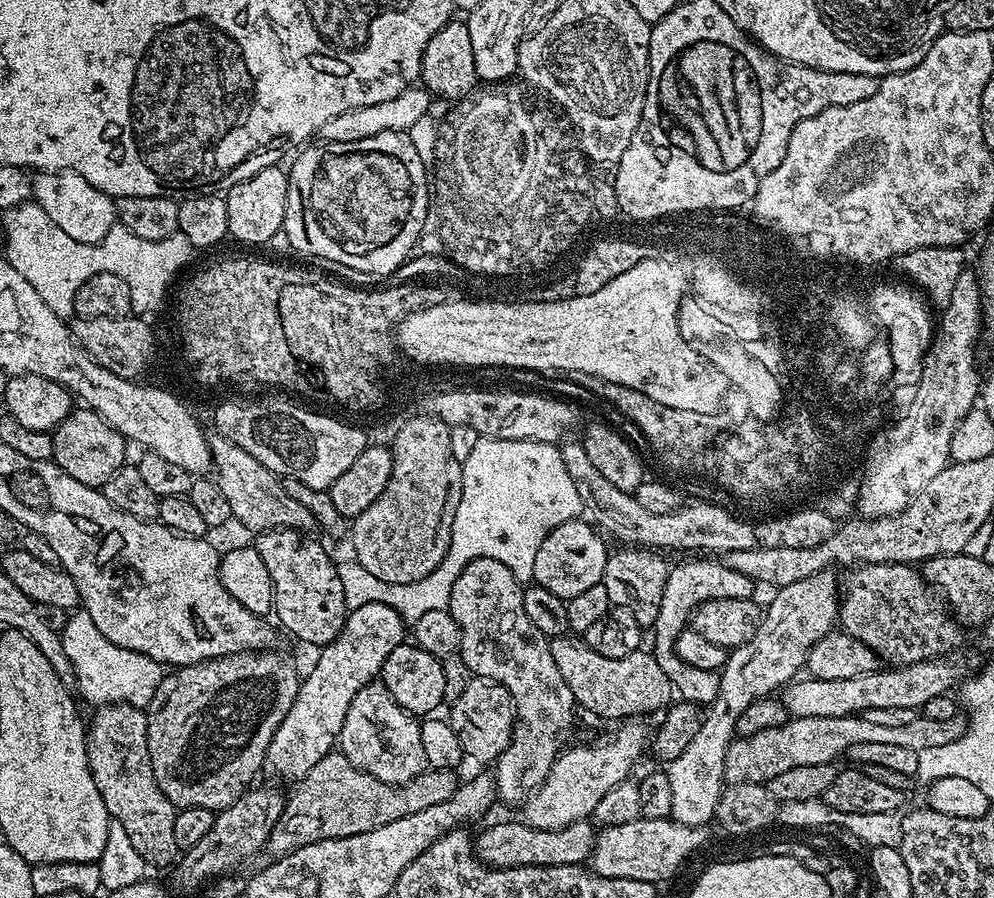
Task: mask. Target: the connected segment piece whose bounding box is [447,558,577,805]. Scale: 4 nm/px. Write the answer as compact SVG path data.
M478 558L460 572L454 582L454 590L450 590L450 602L447 609L452 613L454 622L458 622L460 631L460 650L458 655L466 662L469 673L473 677L493 680L506 690L516 708L516 726L512 729L512 741L506 750L494 762L494 779L496 790L501 801L519 805L528 799L543 784L550 774L552 763L561 751L560 735L568 728L572 720L572 708L577 702L570 694L570 686L562 679L558 665L554 663L554 654L550 654L549 637L538 630L538 626L526 618L526 610L522 607L524 588L521 581L514 578L510 566L502 566L494 558Z

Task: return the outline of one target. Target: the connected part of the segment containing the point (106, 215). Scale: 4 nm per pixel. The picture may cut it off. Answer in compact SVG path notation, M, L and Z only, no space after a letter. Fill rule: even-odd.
M40 172L37 177L32 180L32 200L42 210L46 210L50 222L54 222L54 226L58 226L58 230L70 234L70 238L74 238L74 242L101 244L108 231L117 223L117 201L113 197L107 196L102 190L90 186L90 182L86 182L86 178L82 178L77 172Z

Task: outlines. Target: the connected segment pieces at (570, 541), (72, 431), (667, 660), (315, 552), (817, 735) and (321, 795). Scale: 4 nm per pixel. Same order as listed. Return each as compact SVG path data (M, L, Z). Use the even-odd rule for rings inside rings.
M577 518L562 522L538 546L538 554L534 554L534 574L532 580L540 584L550 594L558 594L558 598L563 600L573 600L578 598L578 594L583 594L585 590L590 590L590 586L601 583L604 579L604 567L610 555L610 548L604 545L605 537L587 519Z
M77 407L52 432L52 460L70 478L82 482L82 486L103 489L112 475L123 468L126 441L122 433L114 430L91 408Z
M684 558L681 564L673 563L668 570L666 587L662 589L662 606L658 606L658 618L654 625L656 632L656 648L654 655L658 666L662 666L662 674L672 684L673 693L683 703L707 706L713 704L718 698L718 686L720 685L719 672L710 670L697 670L694 666L686 666L682 658L676 653L678 634L689 627L692 612L702 602L710 602L714 598L738 598L747 600L753 595L754 585L746 574L738 574L738 570L730 570L723 562L716 558Z
M277 528L271 532L261 532L255 537L254 546L258 554L262 554L262 562L266 562L266 570L270 570L270 582L274 586L274 616L280 619L279 627L305 640L308 644L323 646L342 630L344 620L350 609L346 606L346 598L342 594L342 578L338 578L337 561L328 557L328 552L316 541L315 535L289 528Z
M863 714L842 718L790 718L782 726L733 739L726 754L724 778L728 784L767 785L769 780L778 778L778 774L794 770L794 766L818 766L839 761L839 756L843 752L844 755L851 753L852 747L858 742L890 742L905 750L921 752L930 746L946 746L946 742L962 738L965 727L965 717L960 714L946 718L946 722L937 722L934 718L918 714L914 722L889 728L866 722Z
M333 750L322 758L322 762L317 762L309 772L303 773L296 784L296 789L287 793L284 809L270 834L270 838L262 849L262 854L257 855L254 860L255 867L261 869L268 863L277 860L280 856L290 854L302 846L317 844L323 840L333 840L334 838L346 838L354 834L362 834L370 830L378 830L378 826L386 826L386 822L398 822L398 818L406 818L409 814L418 814L429 806L439 806L441 802L446 802L450 794L458 787L457 773L450 768L429 768L427 772L418 774L418 778L410 778L410 782L405 784L387 784L354 766L350 758L346 758L344 753Z

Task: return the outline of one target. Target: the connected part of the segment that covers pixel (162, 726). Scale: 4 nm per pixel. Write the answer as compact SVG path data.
M276 650L235 652L169 671L162 686L154 690L154 698L150 698L146 709L150 762L154 766L154 778L168 801L177 809L219 810L228 808L248 791L255 781L252 779L261 775L274 730L278 730L282 718L286 718L286 710L294 706L301 679L295 666Z

